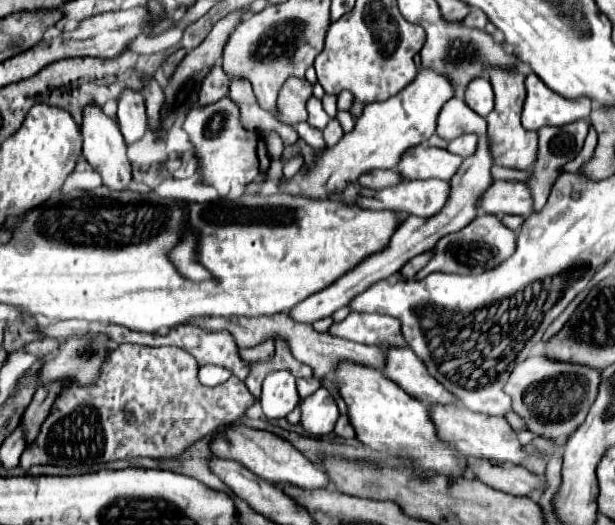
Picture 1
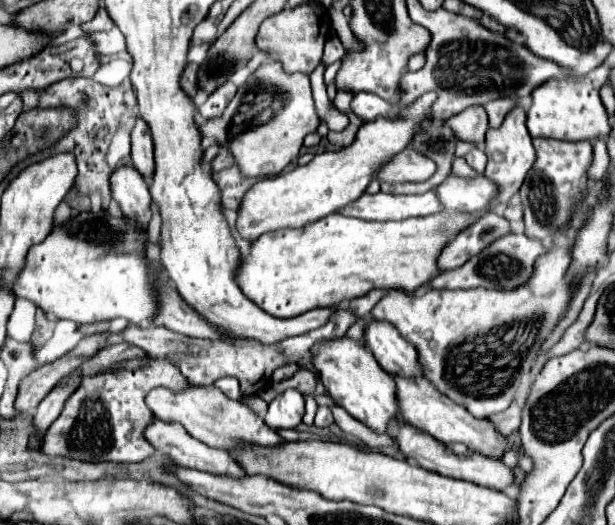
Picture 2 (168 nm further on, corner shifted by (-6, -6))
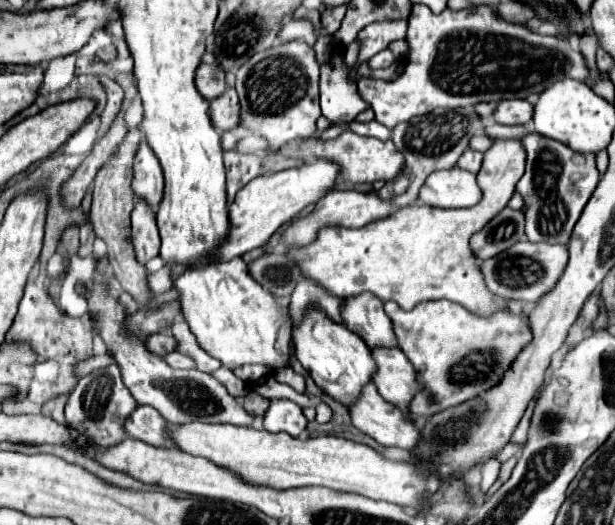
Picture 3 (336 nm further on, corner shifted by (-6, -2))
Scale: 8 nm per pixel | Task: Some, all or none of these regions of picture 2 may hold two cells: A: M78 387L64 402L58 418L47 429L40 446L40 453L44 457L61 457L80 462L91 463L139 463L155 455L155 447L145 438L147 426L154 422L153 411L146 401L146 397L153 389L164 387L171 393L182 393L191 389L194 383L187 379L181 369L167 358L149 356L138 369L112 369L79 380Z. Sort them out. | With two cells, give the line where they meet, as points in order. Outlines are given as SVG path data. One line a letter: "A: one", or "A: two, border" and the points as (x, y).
A: one

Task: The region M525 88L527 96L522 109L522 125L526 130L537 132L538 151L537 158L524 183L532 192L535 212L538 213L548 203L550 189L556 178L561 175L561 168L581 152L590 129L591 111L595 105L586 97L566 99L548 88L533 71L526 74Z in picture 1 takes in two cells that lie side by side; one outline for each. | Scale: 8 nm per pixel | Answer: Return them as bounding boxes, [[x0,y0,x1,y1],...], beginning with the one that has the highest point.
[[522,71,594,130],[524,120,589,213]]

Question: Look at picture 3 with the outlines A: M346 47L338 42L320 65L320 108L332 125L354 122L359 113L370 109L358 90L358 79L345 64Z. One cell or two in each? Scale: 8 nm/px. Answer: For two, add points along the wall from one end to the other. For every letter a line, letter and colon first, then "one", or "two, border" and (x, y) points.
A: one

